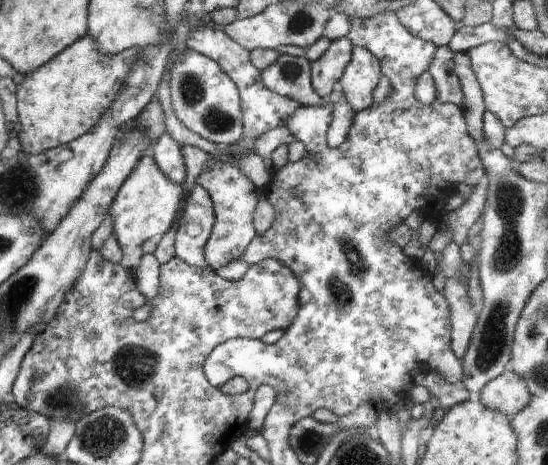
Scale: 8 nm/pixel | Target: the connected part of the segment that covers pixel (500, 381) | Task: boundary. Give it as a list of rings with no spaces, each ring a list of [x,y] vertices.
[[[512,369],[505,370],[480,390],[483,406],[502,412],[510,418],[523,410],[530,400],[526,380]]]

